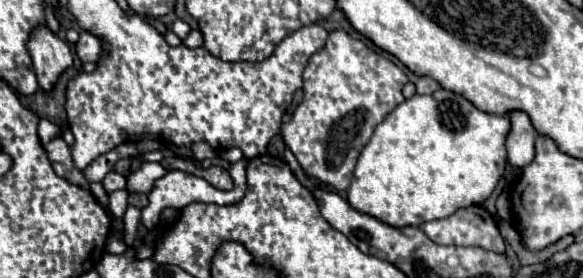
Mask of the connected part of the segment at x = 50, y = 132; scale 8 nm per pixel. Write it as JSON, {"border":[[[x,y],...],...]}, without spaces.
{"border":[[[41,120],[41,122],[39,122],[39,138],[41,138],[43,144],[49,142],[51,138],[55,138],[59,132],[61,132],[61,130],[59,130],[57,124],[53,124],[53,122],[49,122],[49,120]]]}

